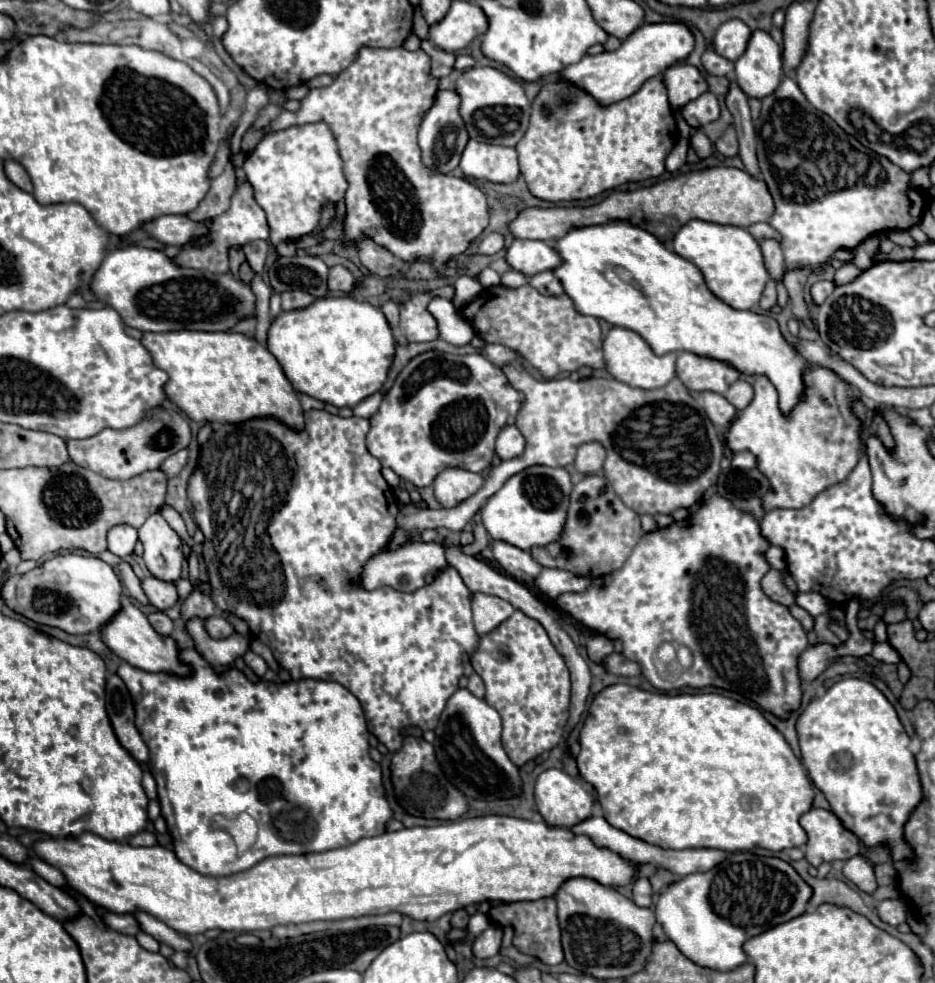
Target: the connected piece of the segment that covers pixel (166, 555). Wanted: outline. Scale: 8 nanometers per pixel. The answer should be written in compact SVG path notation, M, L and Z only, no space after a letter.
M155 512L145 520L145 524L139 528L139 540L145 548L143 560L149 572L163 582L177 584L183 562L181 538L167 524L161 512Z

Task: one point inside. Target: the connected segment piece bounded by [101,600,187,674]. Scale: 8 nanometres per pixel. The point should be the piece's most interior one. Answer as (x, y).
(129, 634)

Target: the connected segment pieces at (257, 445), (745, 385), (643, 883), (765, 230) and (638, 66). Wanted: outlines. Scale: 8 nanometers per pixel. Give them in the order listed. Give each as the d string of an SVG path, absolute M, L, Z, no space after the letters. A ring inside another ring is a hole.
M311 410L305 412L305 430L295 432L275 418L255 418L243 424L217 424L213 430L213 436L203 446L197 472L189 478L189 502L193 506L195 520L205 534L203 542L203 558L209 566L209 578L213 588L213 602L239 618L243 618L251 632L257 634L261 642L265 642L271 650L275 660L291 672L293 680L301 678L317 678L317 680L335 680L343 684L347 690L355 692L359 702L363 704L367 728L371 734L383 742L389 752L397 752L403 746L403 730L407 726L419 726L421 730L435 730L439 724L439 716L449 700L449 696L459 688L459 678L463 676L463 654L471 656L479 646L479 634L473 628L471 620L471 590L463 584L459 572L455 568L445 568L435 576L433 582L425 584L423 588L417 588L415 592L399 592L395 588L377 588L373 592L359 590L349 586L347 580L355 580L365 564L365 560L373 554L387 551L387 542L393 536L395 530L395 516L397 516L397 498L393 496L393 490L381 476L381 464L377 458L373 458L365 448L365 436L369 432L369 420L367 418L341 418L333 416L325 410Z
M737 380L735 384L731 384L731 388L725 392L725 398L737 408L743 410L747 408L747 404L753 400L753 386L745 380Z
M637 878L633 884L633 902L639 904L641 908L651 906L651 884L647 878Z
M767 222L763 224L753 224L753 226L749 226L747 228L757 240L761 240L761 238L777 238L777 240L781 240L781 234L775 230L775 228L771 228Z
M661 22L661 24L641 24L619 50L603 52L597 56L585 54L581 62L567 66L561 76L585 88L601 104L613 104L623 98L633 96L641 84L653 76L661 76L675 62L685 60L695 48L695 38L683 22Z

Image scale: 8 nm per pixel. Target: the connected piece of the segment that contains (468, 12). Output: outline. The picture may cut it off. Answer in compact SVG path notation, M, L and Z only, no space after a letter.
M453 2L447 16L431 26L431 42L447 52L461 52L477 36L485 34L489 20L473 2Z

